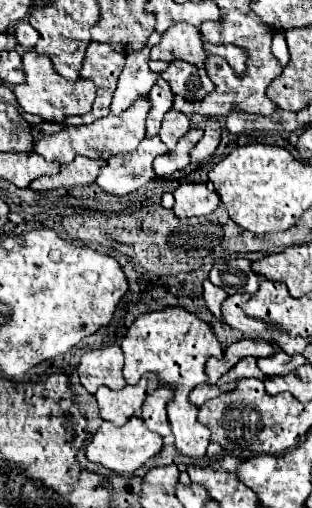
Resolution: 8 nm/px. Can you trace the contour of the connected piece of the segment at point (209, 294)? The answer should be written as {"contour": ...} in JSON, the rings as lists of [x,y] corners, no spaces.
{"contour":[[[208,279],[204,281],[204,301],[216,319],[222,319],[220,317],[220,301],[224,301],[224,297],[228,297],[228,293],[224,293],[224,289],[212,285]]]}

